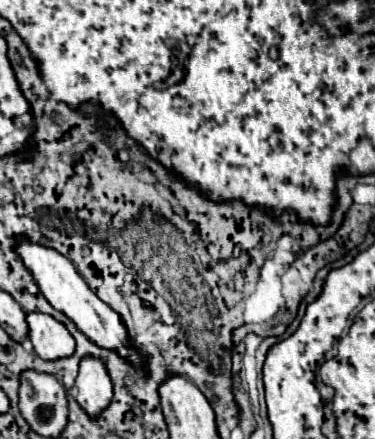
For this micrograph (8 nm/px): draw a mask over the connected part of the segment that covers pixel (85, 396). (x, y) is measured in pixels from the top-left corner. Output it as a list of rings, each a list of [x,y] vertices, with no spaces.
[[[84,355],[80,361],[78,377],[76,377],[76,401],[80,407],[96,417],[112,399],[112,381],[108,369],[100,357]]]

